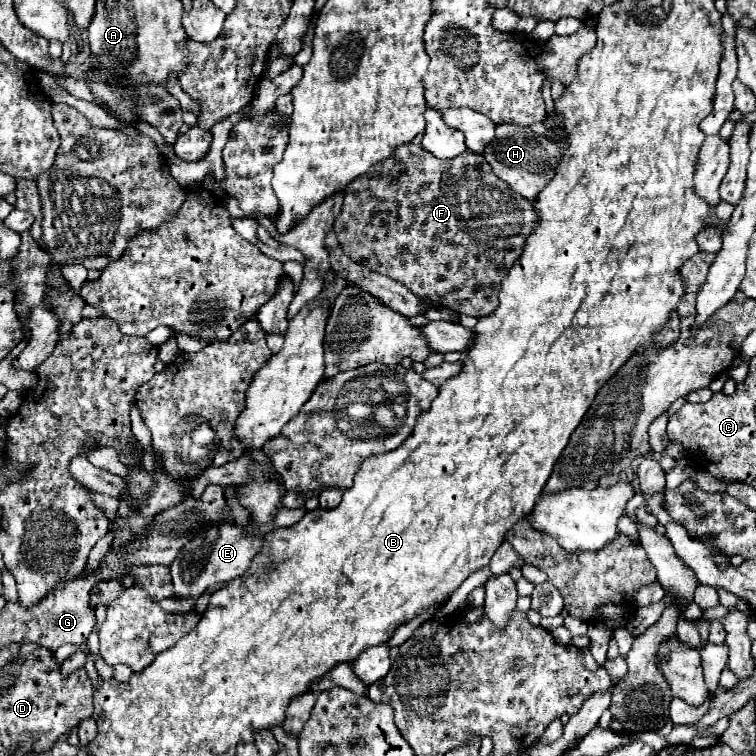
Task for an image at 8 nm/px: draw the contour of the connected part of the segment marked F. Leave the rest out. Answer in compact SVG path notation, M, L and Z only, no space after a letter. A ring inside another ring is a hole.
M402 144L392 156L388 156L388 160L382 160L380 164L376 164L376 168L372 168L372 172L366 172L364 176L358 176L356 180L352 180L352 184L348 184L346 190L350 190L352 194L346 194L342 212L336 216L336 222L334 222L334 232L336 232L338 242L340 242L346 256L350 256L356 264L366 266L368 270L376 270L376 272L382 272L384 276L392 276L394 280L400 280L402 284L406 284L410 288L410 292L424 296L424 300L428 300L436 308L444 306L452 312L470 314L470 316L476 316L476 318L490 316L494 312L494 308L498 304L500 282L506 276L506 270L518 260L518 254L522 254L524 242L532 234L534 224L536 224L536 214L538 214L536 208L534 208L534 202L522 198L508 184L504 184L504 180L498 180L498 176L492 172L492 166L484 160L482 154L464 152L456 158L440 160L440 158L432 156L428 150L414 146L414 144ZM506 238L518 238L518 240L516 240L516 244L506 246Z

